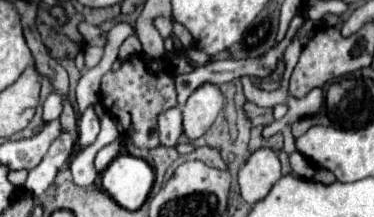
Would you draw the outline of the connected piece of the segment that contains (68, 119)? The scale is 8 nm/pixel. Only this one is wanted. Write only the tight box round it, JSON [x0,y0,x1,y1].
[60,101,76,133]

